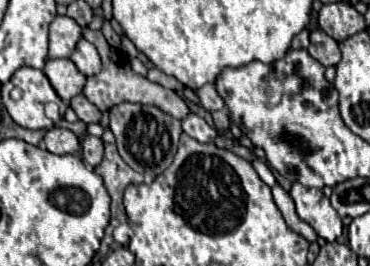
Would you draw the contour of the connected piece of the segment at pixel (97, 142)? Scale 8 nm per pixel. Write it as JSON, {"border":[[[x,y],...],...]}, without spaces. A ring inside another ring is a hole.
{"border":[[[87,135],[85,141],[81,143],[81,155],[83,155],[83,161],[89,167],[99,165],[101,159],[103,159],[103,141],[101,141],[101,137]]]}

